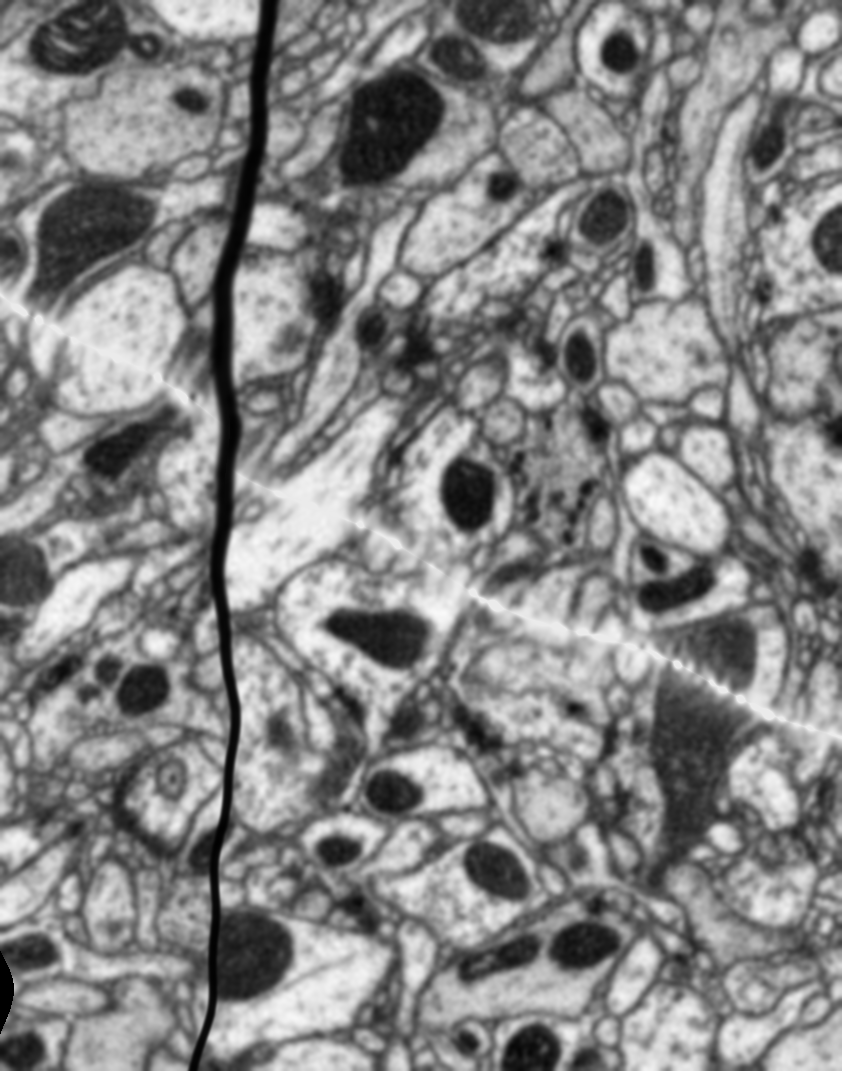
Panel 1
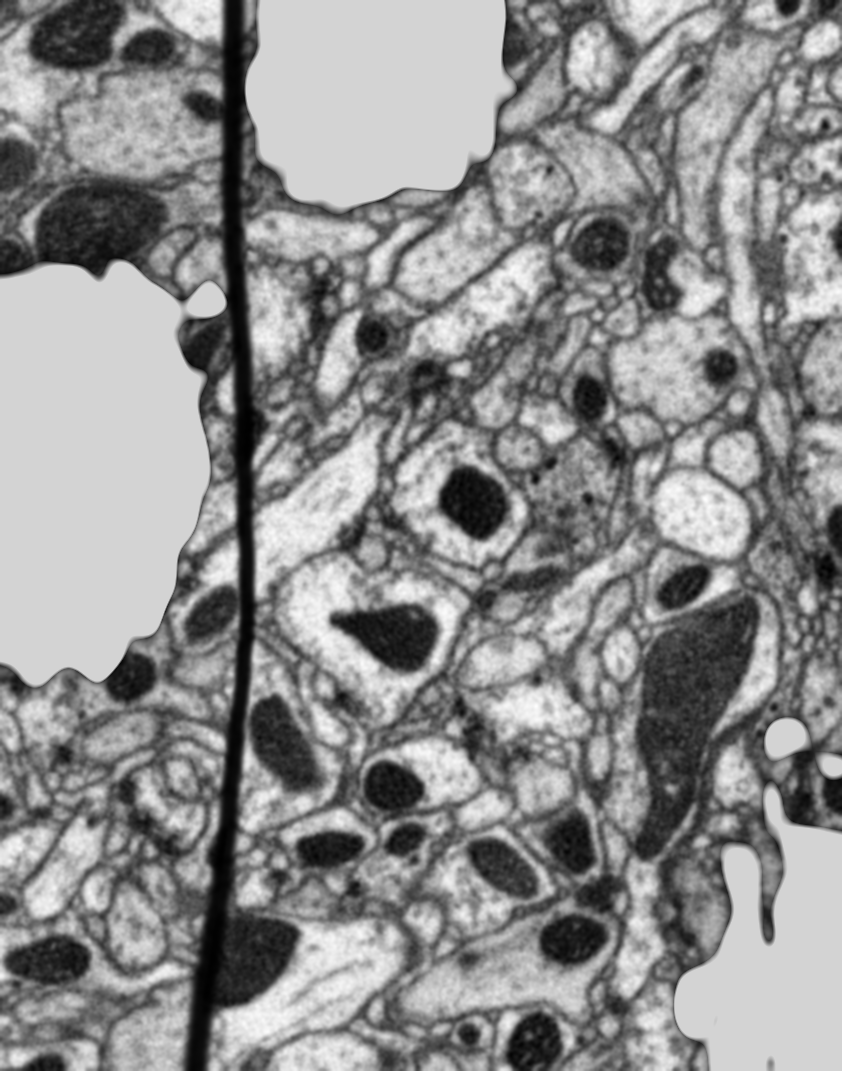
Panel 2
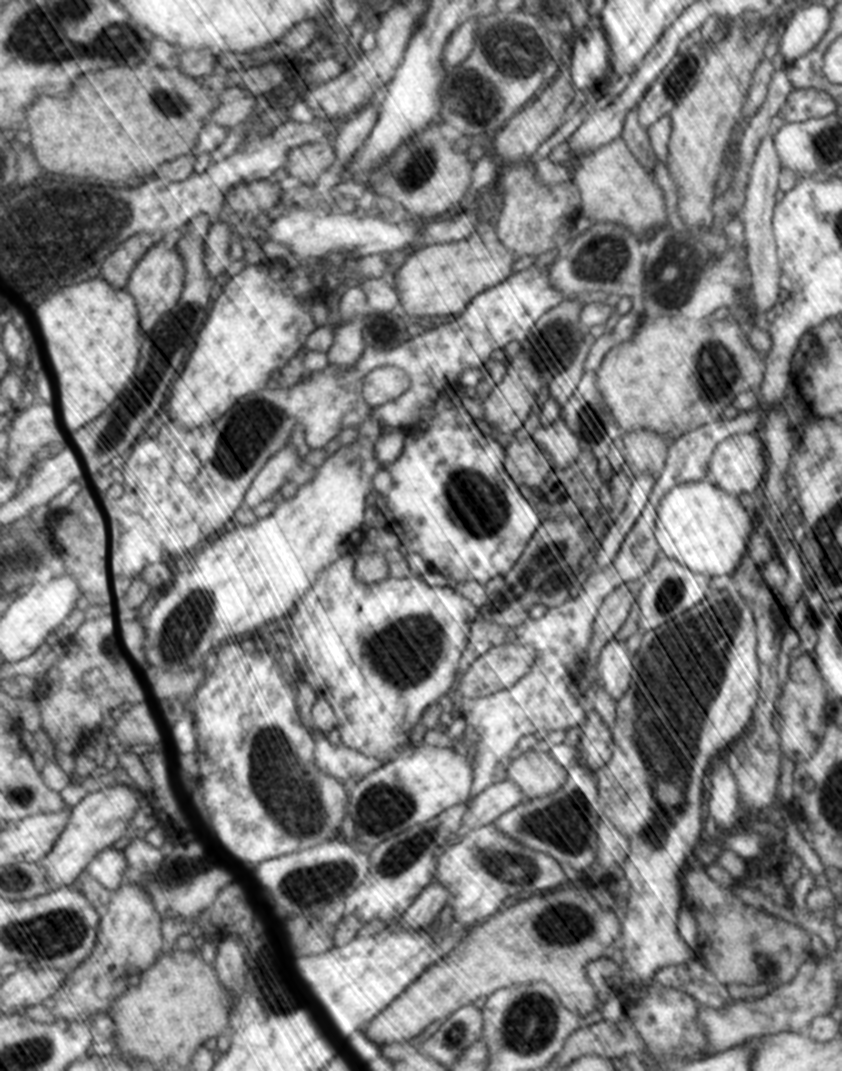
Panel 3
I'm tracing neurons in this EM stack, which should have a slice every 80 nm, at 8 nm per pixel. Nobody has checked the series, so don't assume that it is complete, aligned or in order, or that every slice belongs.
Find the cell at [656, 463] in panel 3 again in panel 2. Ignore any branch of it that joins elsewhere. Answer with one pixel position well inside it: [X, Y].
[640, 430]

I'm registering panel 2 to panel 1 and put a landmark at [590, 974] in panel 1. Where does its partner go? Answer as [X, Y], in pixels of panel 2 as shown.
[587, 965]

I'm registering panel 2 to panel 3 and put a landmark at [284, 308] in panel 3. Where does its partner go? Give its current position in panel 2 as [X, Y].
[275, 317]

